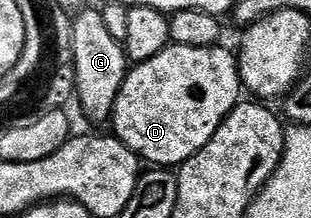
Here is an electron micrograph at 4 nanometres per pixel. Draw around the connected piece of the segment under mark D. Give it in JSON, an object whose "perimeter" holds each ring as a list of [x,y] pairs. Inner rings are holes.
{"perimeter":[[[170,44],[159,55],[146,61],[138,61],[125,74],[125,82],[113,104],[112,132],[142,162],[153,167],[180,167],[193,158],[219,131],[219,127],[229,118],[229,113],[243,97],[239,61],[222,47],[200,49]]]}

